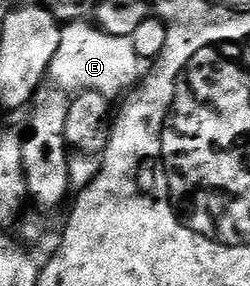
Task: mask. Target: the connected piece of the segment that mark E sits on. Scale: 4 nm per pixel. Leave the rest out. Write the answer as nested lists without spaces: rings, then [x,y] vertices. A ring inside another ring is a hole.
[[[89,20],[66,22],[59,36],[59,48],[49,65],[48,81],[70,96],[97,91],[110,100],[124,99],[147,73],[146,63],[135,52],[132,38],[111,36]]]

